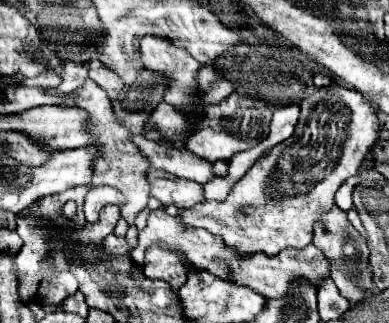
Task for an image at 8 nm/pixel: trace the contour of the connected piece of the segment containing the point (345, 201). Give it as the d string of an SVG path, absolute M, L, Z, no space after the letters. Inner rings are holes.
M358 174L358 176L354 176L354 178L348 178L348 180L338 188L338 200L336 200L336 204L338 204L342 210L348 212L348 210L352 208L352 192L354 192L354 188L360 186L360 184L366 184L364 174Z

